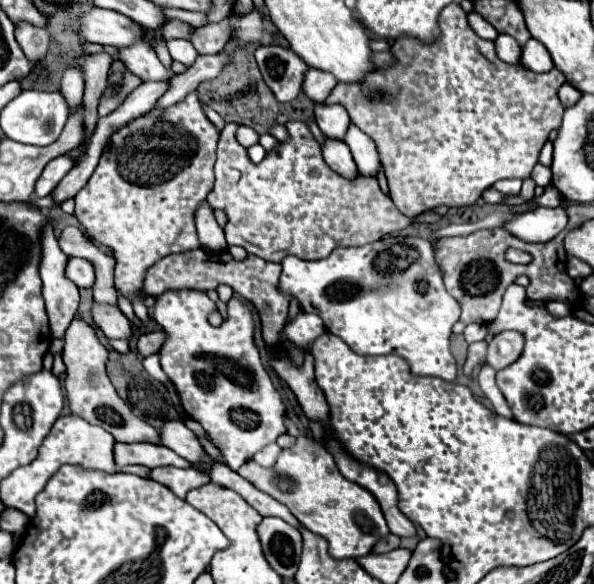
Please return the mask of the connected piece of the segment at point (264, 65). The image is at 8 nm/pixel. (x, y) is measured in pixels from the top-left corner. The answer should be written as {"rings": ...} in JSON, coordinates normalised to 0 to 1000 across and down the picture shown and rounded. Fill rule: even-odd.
{"rings":[[[470,77],[436,80],[429,87],[429,101],[439,118],[443,139],[460,156],[470,176],[493,173],[503,163],[510,128],[520,115],[490,84]]]}

